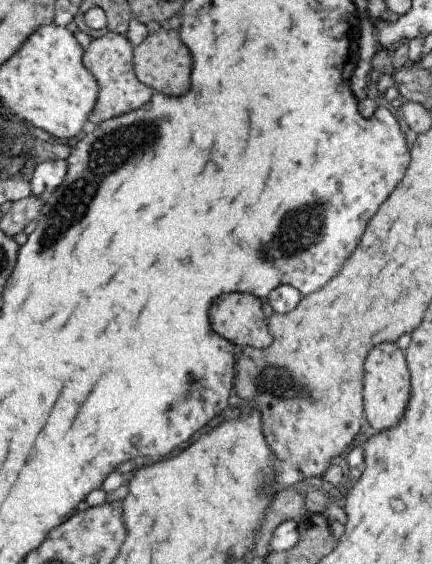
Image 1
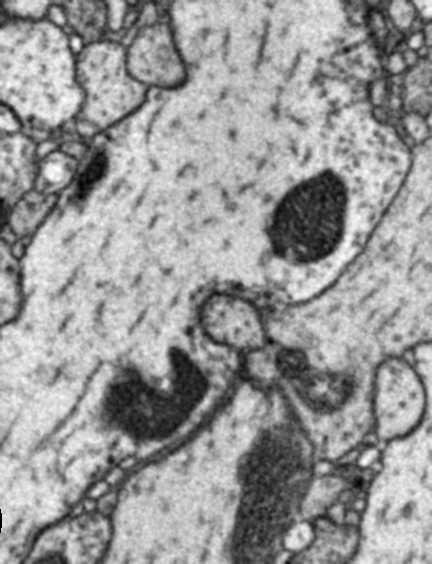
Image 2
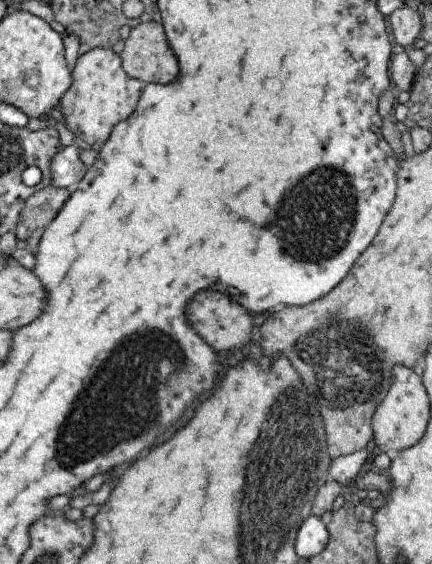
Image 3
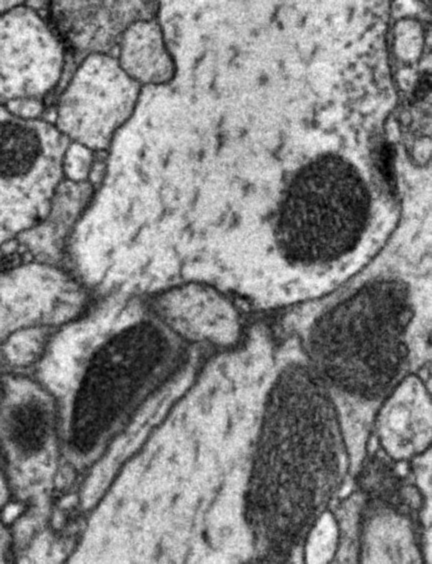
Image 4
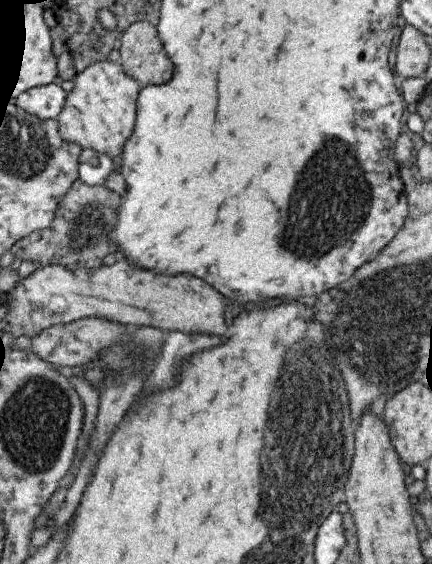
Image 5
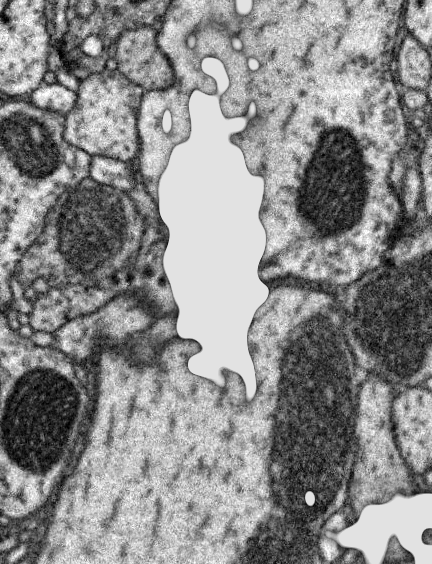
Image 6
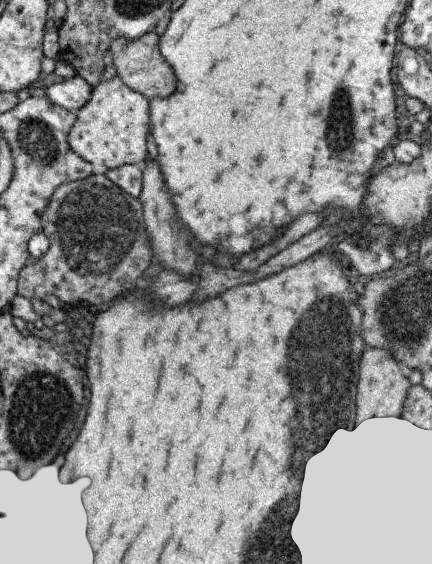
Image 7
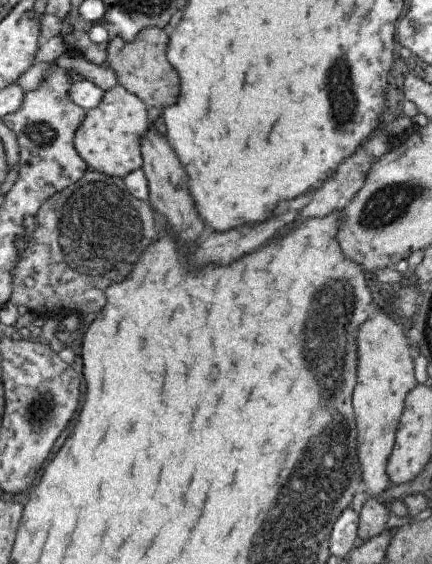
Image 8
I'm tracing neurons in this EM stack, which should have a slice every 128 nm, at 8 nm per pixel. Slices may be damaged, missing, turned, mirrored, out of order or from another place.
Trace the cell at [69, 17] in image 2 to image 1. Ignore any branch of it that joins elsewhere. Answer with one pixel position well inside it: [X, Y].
[118, 13]

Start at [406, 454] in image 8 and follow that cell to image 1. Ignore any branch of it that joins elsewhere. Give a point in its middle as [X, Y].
[385, 396]

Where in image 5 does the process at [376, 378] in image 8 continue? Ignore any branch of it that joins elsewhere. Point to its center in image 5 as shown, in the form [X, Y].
[376, 494]

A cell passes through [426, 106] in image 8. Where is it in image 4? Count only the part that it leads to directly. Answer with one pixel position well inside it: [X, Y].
[408, 38]

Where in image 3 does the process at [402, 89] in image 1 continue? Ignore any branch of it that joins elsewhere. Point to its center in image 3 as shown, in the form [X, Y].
[431, 86]

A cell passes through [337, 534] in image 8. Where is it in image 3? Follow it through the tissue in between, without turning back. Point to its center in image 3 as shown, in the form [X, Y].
[312, 535]

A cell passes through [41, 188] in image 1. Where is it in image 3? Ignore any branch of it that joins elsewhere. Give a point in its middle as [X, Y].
[67, 169]

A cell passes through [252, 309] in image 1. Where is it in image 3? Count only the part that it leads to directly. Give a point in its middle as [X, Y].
[219, 322]

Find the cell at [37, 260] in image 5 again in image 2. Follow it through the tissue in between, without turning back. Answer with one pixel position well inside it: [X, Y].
[33, 207]

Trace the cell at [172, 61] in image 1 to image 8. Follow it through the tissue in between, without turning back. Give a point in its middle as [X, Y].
[139, 62]

